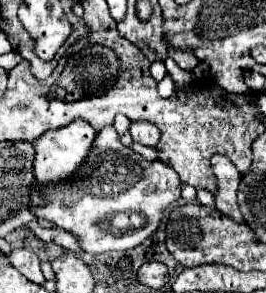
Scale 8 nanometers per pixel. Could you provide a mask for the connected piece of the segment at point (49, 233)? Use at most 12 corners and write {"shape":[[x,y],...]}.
{"shape":[[36,220],[28,228],[42,242],[54,242],[62,248],[80,252],[76,238],[60,228],[42,228]]}

